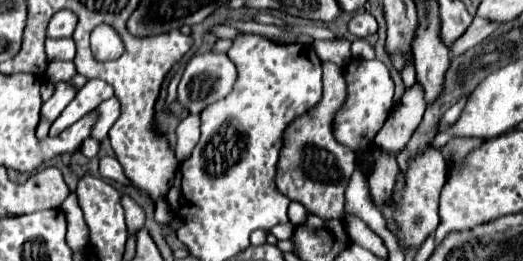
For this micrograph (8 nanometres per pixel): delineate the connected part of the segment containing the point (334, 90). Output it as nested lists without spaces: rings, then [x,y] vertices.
[[[323,62],[323,98],[311,108],[311,112],[305,112],[289,124],[285,130],[285,142],[279,152],[277,162],[277,176],[275,184],[281,194],[285,194],[289,200],[301,202],[309,212],[319,216],[323,220],[343,219],[345,216],[345,188],[349,182],[349,176],[357,168],[355,154],[337,144],[331,130],[331,120],[339,106],[345,100],[345,80],[343,70],[333,62]]]

